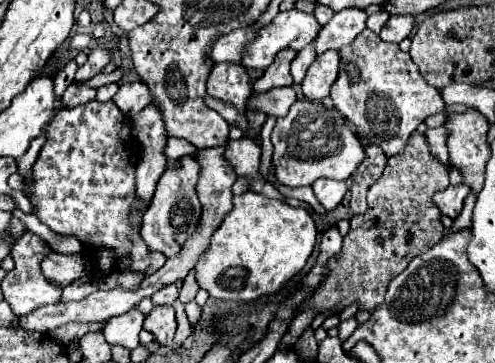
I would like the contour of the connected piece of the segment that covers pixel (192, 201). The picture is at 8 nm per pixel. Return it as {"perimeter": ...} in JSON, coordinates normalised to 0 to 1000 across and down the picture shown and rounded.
{"perimeter":[[[372,433],[368,466],[347,460],[347,449],[335,460],[335,477],[323,488],[315,510],[315,532],[307,543],[307,559],[299,581],[291,587],[291,614],[287,614],[287,653],[295,675],[307,691],[327,691],[335,708],[352,708],[372,664],[380,658],[384,625],[396,625],[404,609],[404,554],[396,537],[396,499],[404,477],[404,455],[392,444],[392,433]]]}

